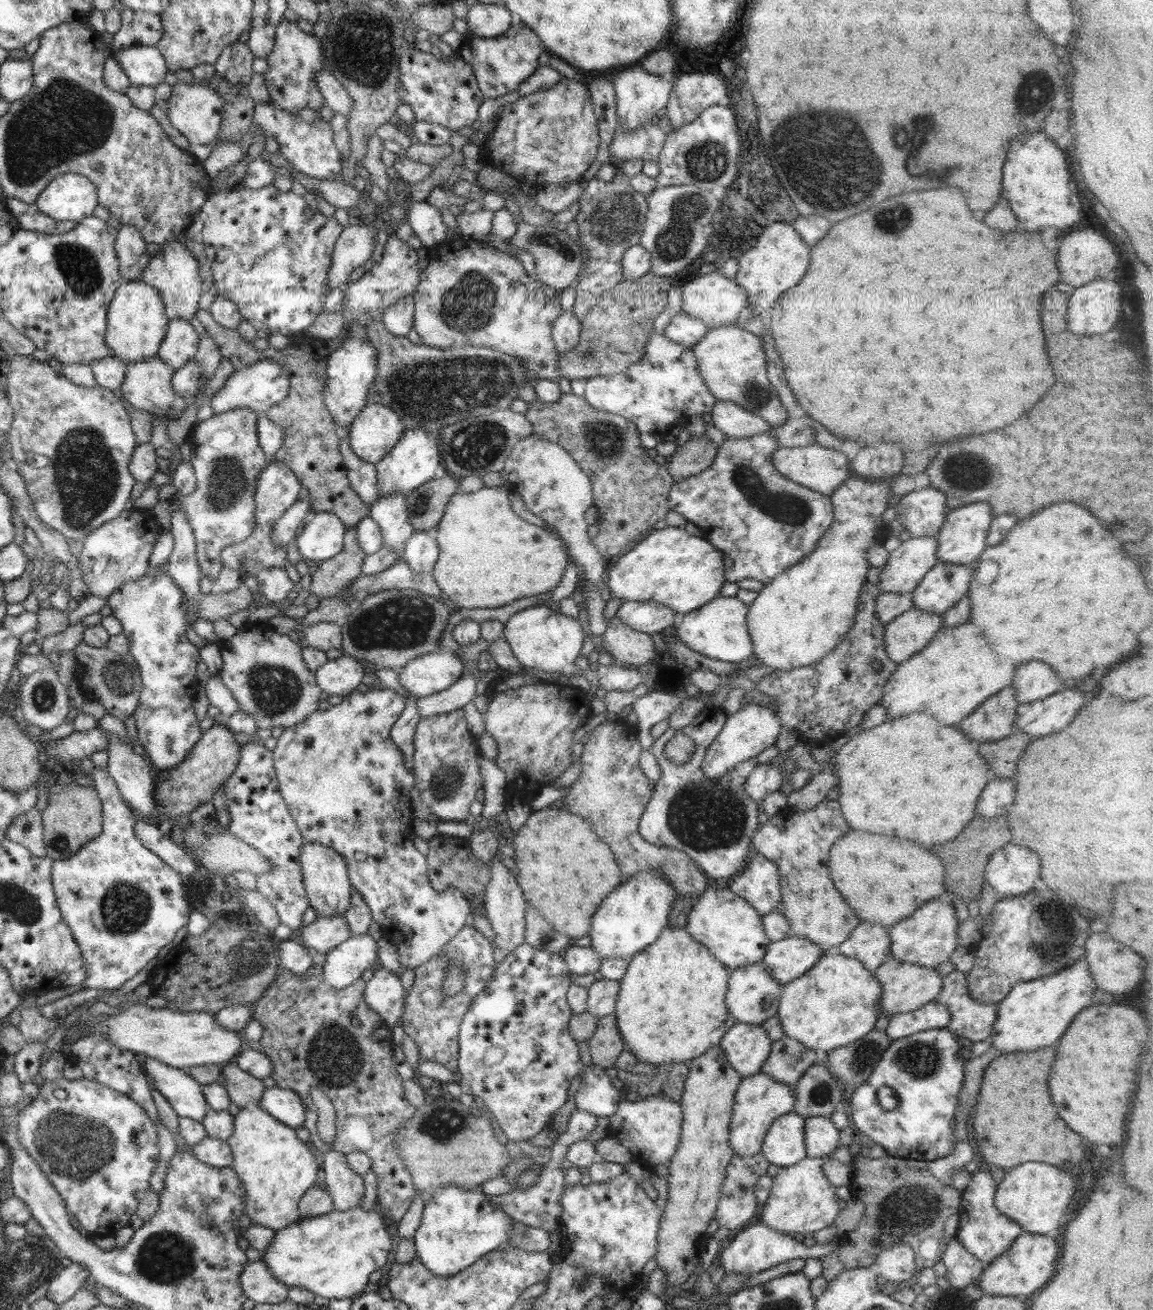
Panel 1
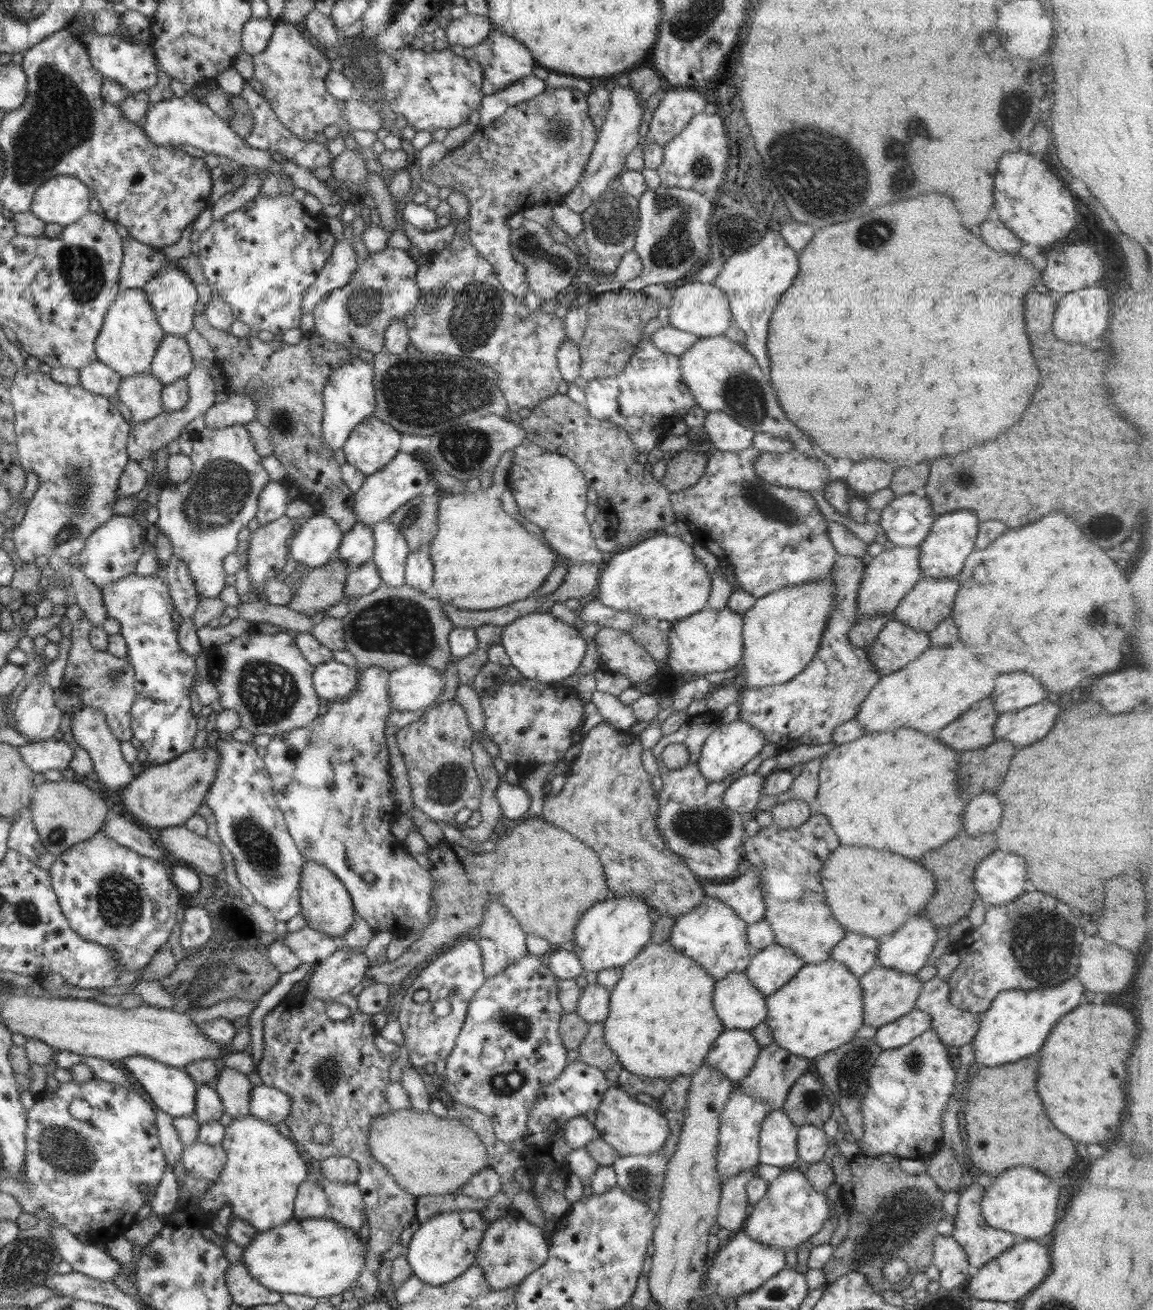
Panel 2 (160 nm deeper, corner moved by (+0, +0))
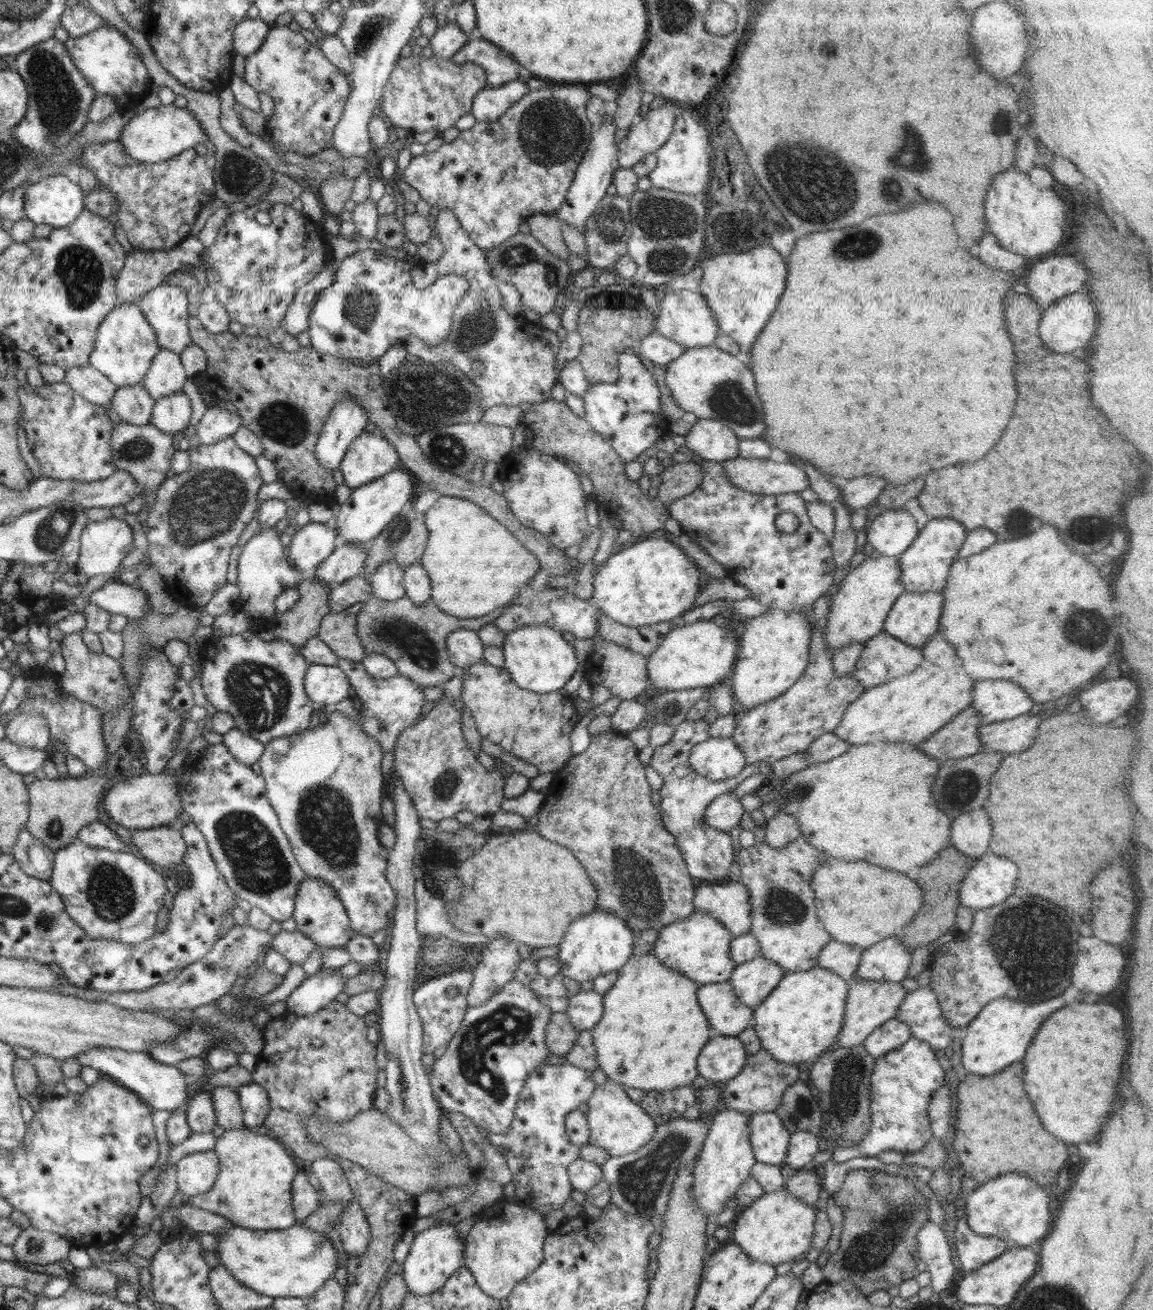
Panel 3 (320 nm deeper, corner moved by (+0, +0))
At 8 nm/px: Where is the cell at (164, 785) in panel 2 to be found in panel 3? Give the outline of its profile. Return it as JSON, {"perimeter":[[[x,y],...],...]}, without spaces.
{"perimeter":[[[181,770],[166,775],[163,772],[150,774],[141,771],[134,777],[128,777],[124,782],[118,782],[104,796],[105,814],[125,829],[152,829],[176,822],[184,813],[180,801],[180,786],[183,785],[180,782],[180,772]]]}

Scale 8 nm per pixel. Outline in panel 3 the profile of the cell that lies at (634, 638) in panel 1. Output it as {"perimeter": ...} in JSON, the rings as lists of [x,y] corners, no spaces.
{"perimeter":[[[599,634],[594,637],[594,649],[589,654],[585,666],[585,679],[595,688],[598,684],[609,688],[609,691],[618,698],[632,700],[641,692],[651,688],[647,671],[648,659],[643,654],[638,654],[625,646],[601,638]]]}

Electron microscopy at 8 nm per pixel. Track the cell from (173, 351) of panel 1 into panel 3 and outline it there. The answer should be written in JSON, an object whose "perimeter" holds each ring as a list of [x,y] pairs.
{"perimeter":[[[161,349],[152,360],[141,384],[156,401],[180,392],[187,380],[180,355]]]}

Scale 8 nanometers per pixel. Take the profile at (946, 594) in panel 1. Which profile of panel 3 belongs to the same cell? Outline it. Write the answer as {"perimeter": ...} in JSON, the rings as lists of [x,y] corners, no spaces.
{"perimeter":[[[940,590],[904,592],[892,605],[883,631],[904,644],[923,648],[925,642],[939,630],[943,602]]]}

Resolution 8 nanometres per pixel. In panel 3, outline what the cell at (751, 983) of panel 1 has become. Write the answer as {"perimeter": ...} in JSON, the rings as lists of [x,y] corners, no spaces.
{"perimeter":[[[726,982],[708,983],[697,990],[700,1008],[708,1019],[712,1035],[736,1037],[748,1026],[754,1008],[746,1006]]]}

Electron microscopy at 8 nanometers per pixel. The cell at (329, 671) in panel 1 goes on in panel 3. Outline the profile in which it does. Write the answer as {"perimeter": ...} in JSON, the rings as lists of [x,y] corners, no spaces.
{"perimeter":[[[309,663],[304,686],[306,694],[317,706],[332,708],[344,698],[352,697],[352,688],[344,671],[337,666]]]}

